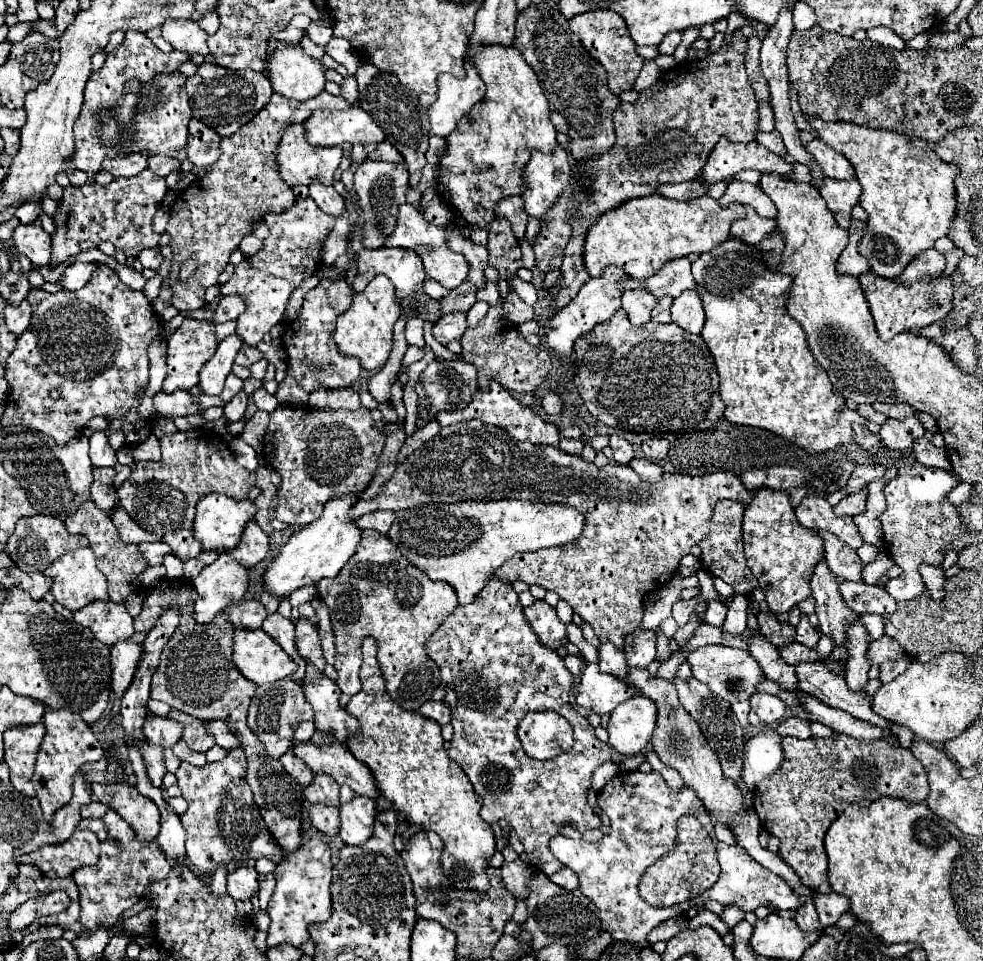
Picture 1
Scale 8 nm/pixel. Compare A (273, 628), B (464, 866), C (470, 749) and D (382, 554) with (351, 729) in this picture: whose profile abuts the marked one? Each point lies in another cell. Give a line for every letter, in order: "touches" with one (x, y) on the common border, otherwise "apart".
A: touches (305, 670)
B: touches (356, 720)
C: apart
D: touches (341, 694)

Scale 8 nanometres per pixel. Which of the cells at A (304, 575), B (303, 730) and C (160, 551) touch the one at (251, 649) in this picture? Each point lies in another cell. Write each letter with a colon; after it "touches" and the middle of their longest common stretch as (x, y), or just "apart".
A: apart
B: apart
C: apart

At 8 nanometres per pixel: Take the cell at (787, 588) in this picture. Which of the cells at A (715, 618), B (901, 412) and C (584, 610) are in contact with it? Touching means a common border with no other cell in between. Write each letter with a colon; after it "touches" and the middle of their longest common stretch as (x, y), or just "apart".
A: apart
B: apart
C: touches (750, 499)

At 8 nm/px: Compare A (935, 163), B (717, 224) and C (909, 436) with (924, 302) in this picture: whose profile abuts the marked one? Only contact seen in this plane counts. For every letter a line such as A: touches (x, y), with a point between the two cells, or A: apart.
A: touches (879, 275)
B: apart
C: apart

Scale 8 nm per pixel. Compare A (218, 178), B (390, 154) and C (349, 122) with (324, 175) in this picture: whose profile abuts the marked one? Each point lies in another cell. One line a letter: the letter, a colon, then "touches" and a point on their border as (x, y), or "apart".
A: touches (276, 149)
B: apart
C: touches (313, 144)

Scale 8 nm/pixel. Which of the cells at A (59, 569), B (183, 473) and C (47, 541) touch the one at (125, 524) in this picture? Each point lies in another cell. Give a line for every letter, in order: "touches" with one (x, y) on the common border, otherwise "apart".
A: apart
B: touches (136, 522)
C: apart

